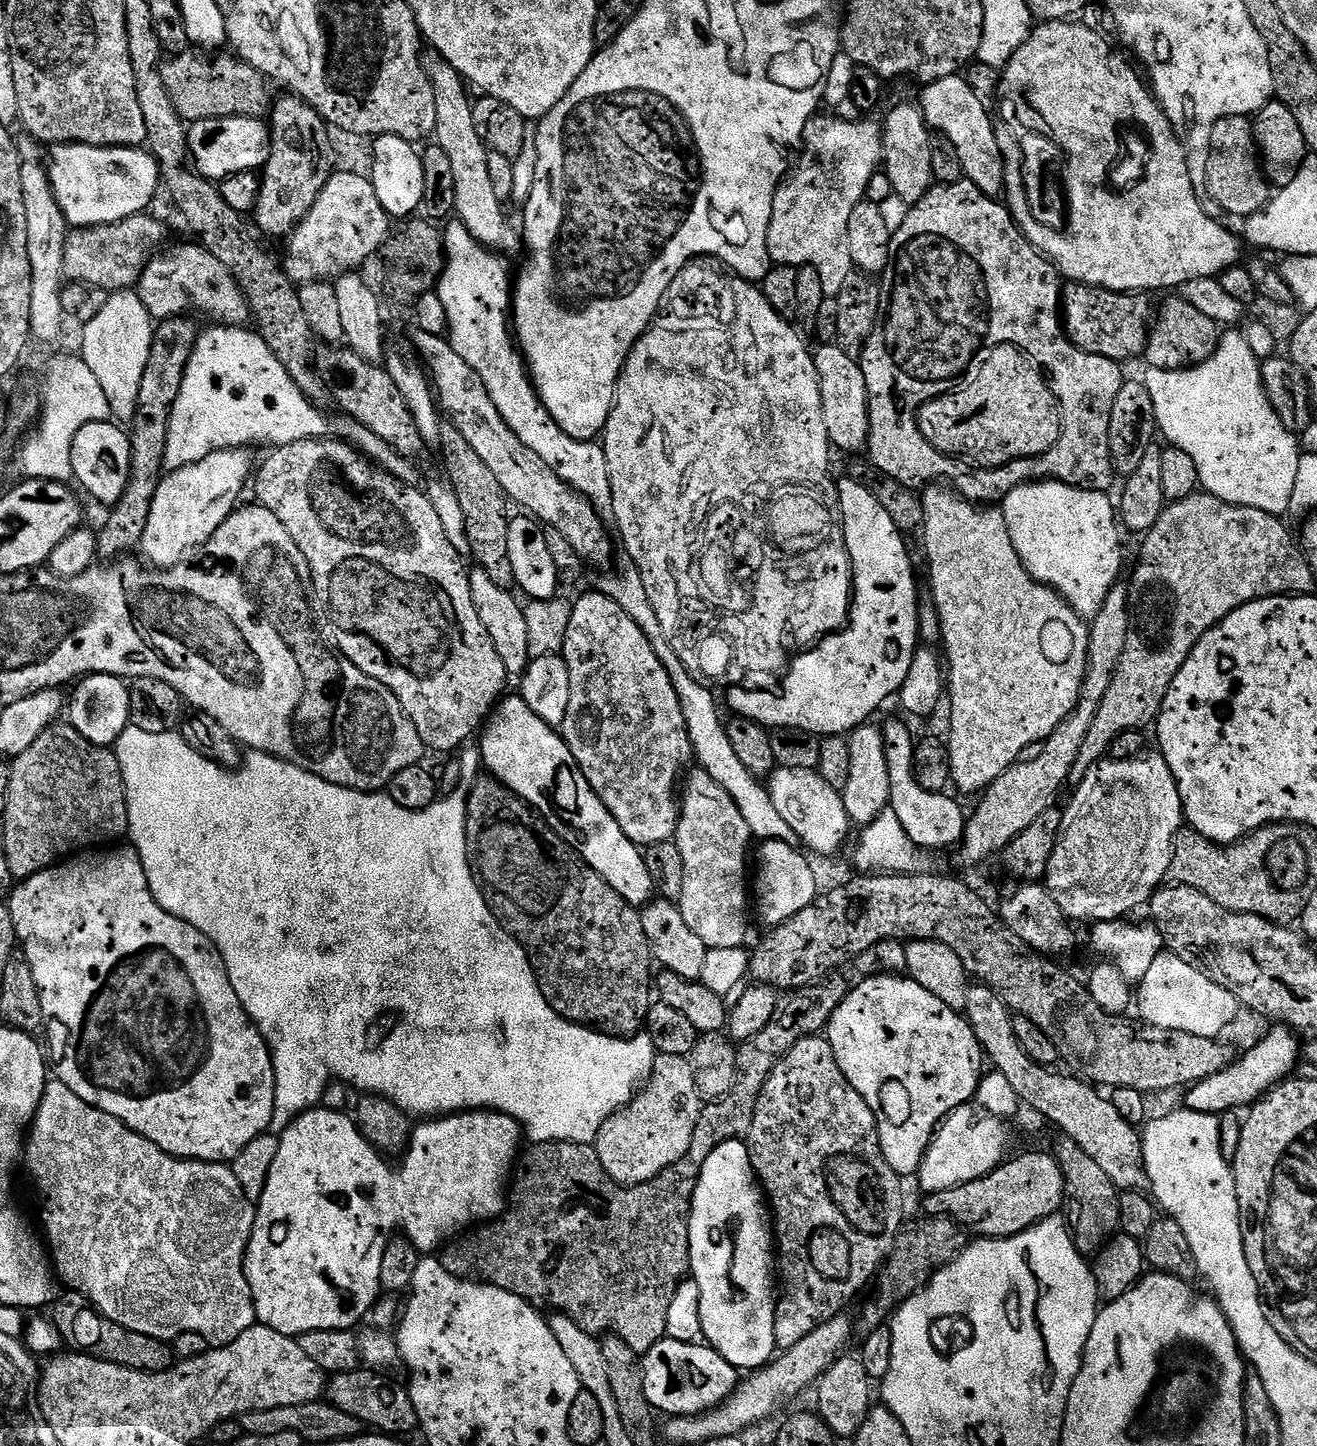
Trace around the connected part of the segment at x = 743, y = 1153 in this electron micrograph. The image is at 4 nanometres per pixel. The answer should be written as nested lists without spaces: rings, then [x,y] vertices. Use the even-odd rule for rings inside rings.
[[[743,1139],[722,1142],[706,1158],[698,1186],[692,1195],[692,1213],[688,1216],[690,1238],[691,1279],[698,1282],[702,1294],[703,1339],[726,1362],[736,1369],[759,1370],[777,1355],[774,1338],[777,1293],[772,1293],[774,1284],[774,1228],[770,1223],[770,1208],[765,1193],[752,1168],[747,1143]]]

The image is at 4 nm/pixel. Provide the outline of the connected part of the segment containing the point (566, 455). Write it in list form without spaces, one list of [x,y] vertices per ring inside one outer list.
[[[459,222],[449,223],[443,229],[444,273],[440,275],[438,291],[442,306],[446,306],[448,318],[447,337],[458,354],[470,365],[470,370],[482,378],[490,402],[498,408],[498,414],[518,434],[524,443],[562,482],[571,486],[577,494],[595,506],[601,514],[611,513],[612,491],[610,470],[606,454],[599,443],[575,440],[554,422],[550,410],[544,408],[536,391],[528,365],[514,339],[510,327],[510,313],[514,295],[514,280],[508,277],[508,268],[497,253],[478,243]]]

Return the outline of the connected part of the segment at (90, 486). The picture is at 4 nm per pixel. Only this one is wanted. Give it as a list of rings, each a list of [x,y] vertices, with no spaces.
[[[90,422],[78,430],[72,447],[72,475],[100,504],[115,506],[128,491],[132,473],[132,441],[116,422]]]

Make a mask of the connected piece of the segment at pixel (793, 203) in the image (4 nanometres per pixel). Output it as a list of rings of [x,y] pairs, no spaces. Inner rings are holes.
[[[823,114],[817,115],[806,126],[803,143],[816,155],[816,161],[804,168],[796,177],[785,179],[776,190],[772,221],[768,231],[768,259],[773,265],[790,264],[807,266],[822,274],[822,290],[825,297],[835,298],[840,293],[846,278],[854,269],[848,245],[850,214],[854,206],[863,202],[870,180],[878,173],[884,159],[884,133],[881,125],[872,118],[860,118],[855,124],[852,120],[827,120]]]

